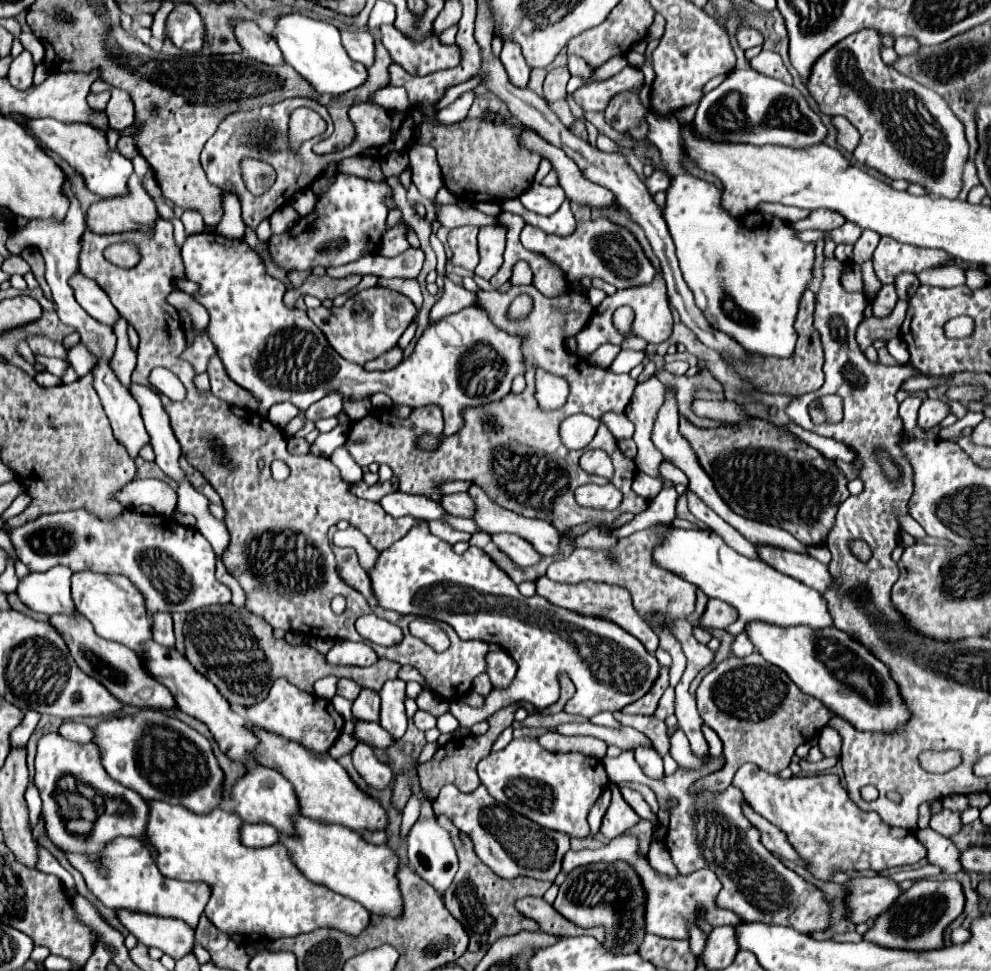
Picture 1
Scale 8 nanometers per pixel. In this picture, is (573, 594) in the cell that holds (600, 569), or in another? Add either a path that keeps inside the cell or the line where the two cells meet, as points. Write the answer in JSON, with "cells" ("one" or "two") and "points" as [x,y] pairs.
{"cells":"two","points":[[543,572],[552,581],[557,581],[558,583],[576,584],[590,580],[623,587],[632,596],[634,609],[640,614],[640,617],[650,621]]}

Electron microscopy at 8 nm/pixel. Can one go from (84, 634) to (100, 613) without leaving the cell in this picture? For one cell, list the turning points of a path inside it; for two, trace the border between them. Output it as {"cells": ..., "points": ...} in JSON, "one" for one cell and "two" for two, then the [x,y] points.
{"cells":"two","points":[[75,610],[78,610],[92,623],[93,628],[100,637],[117,641],[140,654]]}

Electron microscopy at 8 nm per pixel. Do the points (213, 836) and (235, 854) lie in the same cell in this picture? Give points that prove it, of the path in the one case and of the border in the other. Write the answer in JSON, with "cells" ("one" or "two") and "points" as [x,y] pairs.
{"cells":"one","points":[[225,842]]}

